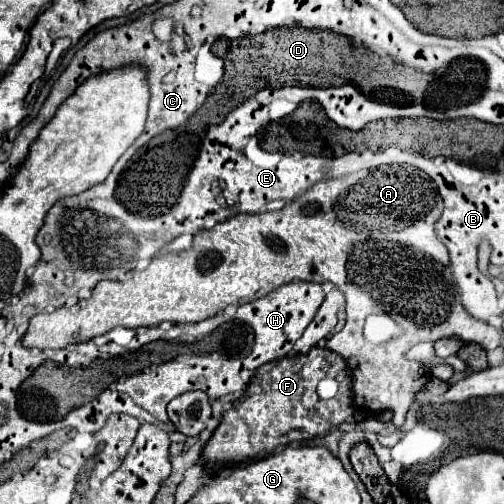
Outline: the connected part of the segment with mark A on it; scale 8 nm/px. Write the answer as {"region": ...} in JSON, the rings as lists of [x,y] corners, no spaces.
{"region":[[[402,163],[400,167],[398,165],[384,165],[384,167],[378,167],[378,169],[372,169],[372,171],[358,171],[358,173],[352,173],[348,177],[340,177],[340,179],[326,179],[326,181],[320,181],[314,187],[310,187],[304,195],[300,195],[298,199],[294,199],[290,205],[286,205],[280,211],[262,213],[262,215],[248,215],[248,213],[244,213],[244,215],[236,215],[236,217],[230,217],[230,219],[222,221],[222,223],[214,225],[212,229],[200,231],[194,237],[194,243],[192,243],[192,247],[188,251],[160,255],[160,257],[152,259],[150,265],[144,271],[136,271],[132,275],[132,279],[128,279],[124,283],[122,281],[100,281],[92,289],[90,299],[78,301],[74,307],[60,307],[60,309],[56,309],[52,313],[34,315],[30,319],[30,327],[28,327],[26,335],[22,337],[22,345],[24,347],[38,347],[38,349],[64,349],[70,343],[82,343],[82,341],[90,341],[92,337],[104,335],[104,333],[112,331],[114,327],[132,327],[134,329],[134,327],[154,327],[154,325],[158,325],[162,321],[174,321],[174,323],[204,321],[208,317],[214,317],[226,305],[244,305],[244,303],[256,301],[256,299],[268,295],[270,291],[274,291],[276,287],[292,283],[292,281],[312,281],[312,283],[326,283],[326,281],[330,281],[346,297],[346,325],[344,325],[344,329],[340,333],[336,333],[326,343],[326,347],[332,349],[334,353],[342,355],[348,361],[348,365],[352,369],[352,391],[354,391],[354,401],[356,401],[358,409],[372,411],[372,413],[392,411],[392,423],[396,427],[400,427],[404,423],[404,419],[406,419],[406,411],[408,411],[410,403],[414,401],[416,393],[432,377],[430,371],[422,369],[420,363],[406,363],[406,353],[408,353],[410,347],[414,347],[416,343],[422,343],[422,341],[438,341],[438,339],[446,339],[446,337],[458,337],[464,343],[478,343],[486,351],[496,349],[498,343],[500,343],[500,329],[490,327],[488,323],[470,317],[464,311],[462,303],[460,303],[460,297],[458,297],[458,291],[456,291],[456,283],[454,283],[454,277],[452,277],[452,269],[450,269],[448,251],[440,243],[440,239],[436,237],[436,231],[434,231],[434,225],[440,219],[440,213],[442,213],[442,197],[440,197],[438,189],[436,189],[434,181],[422,169],[418,169],[418,167],[410,165],[410,163]]]}

